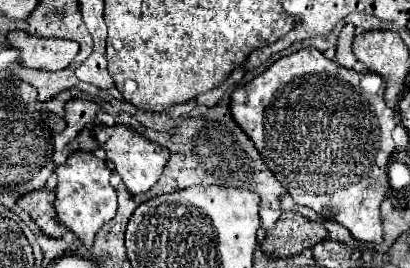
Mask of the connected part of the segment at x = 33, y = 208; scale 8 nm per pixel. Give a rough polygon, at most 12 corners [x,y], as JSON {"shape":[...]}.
{"shape":[[42,187],[18,199],[18,205],[48,237],[66,227],[54,211],[54,191]]}

